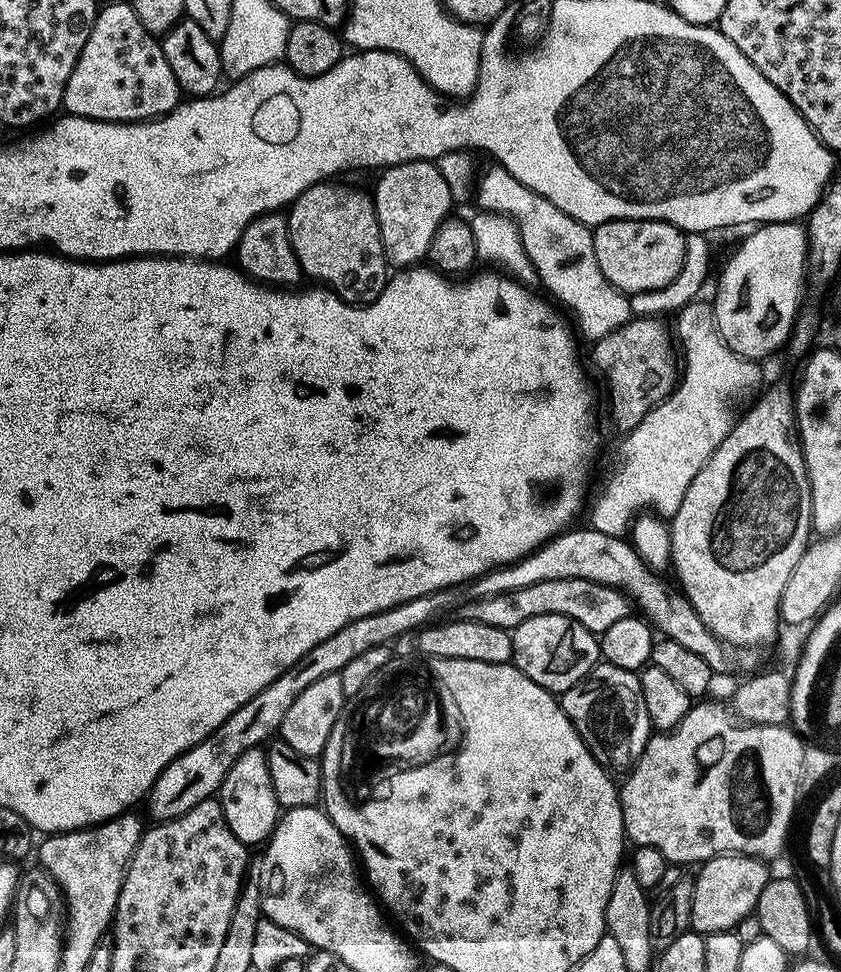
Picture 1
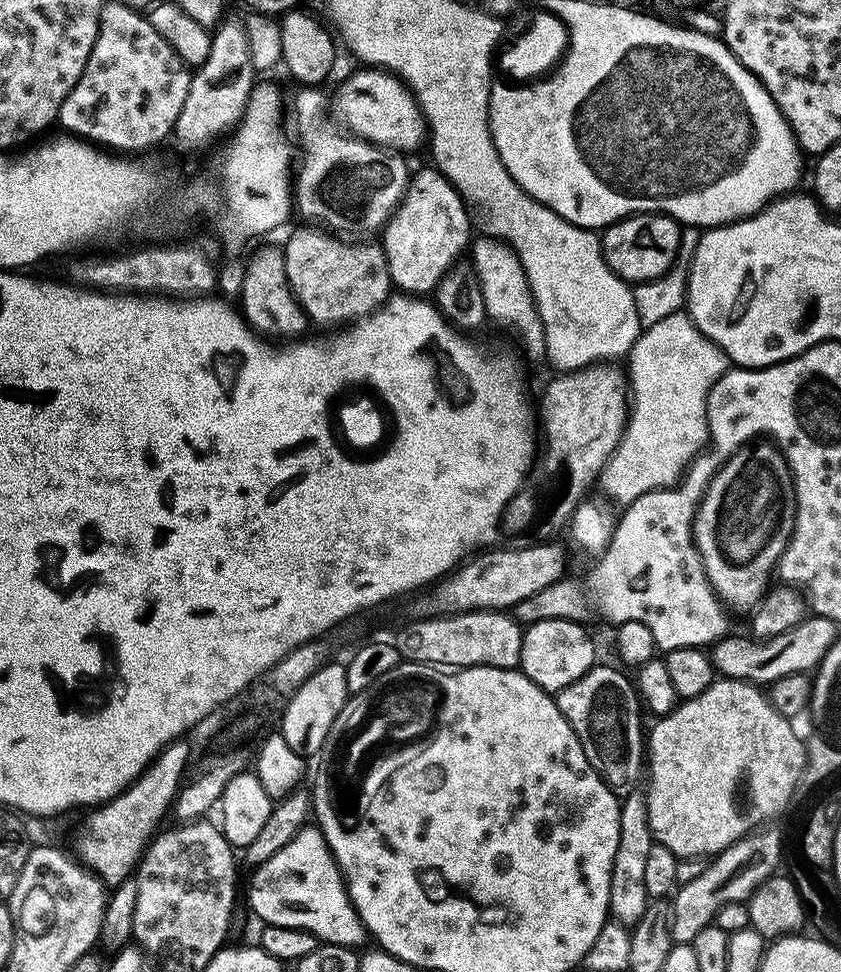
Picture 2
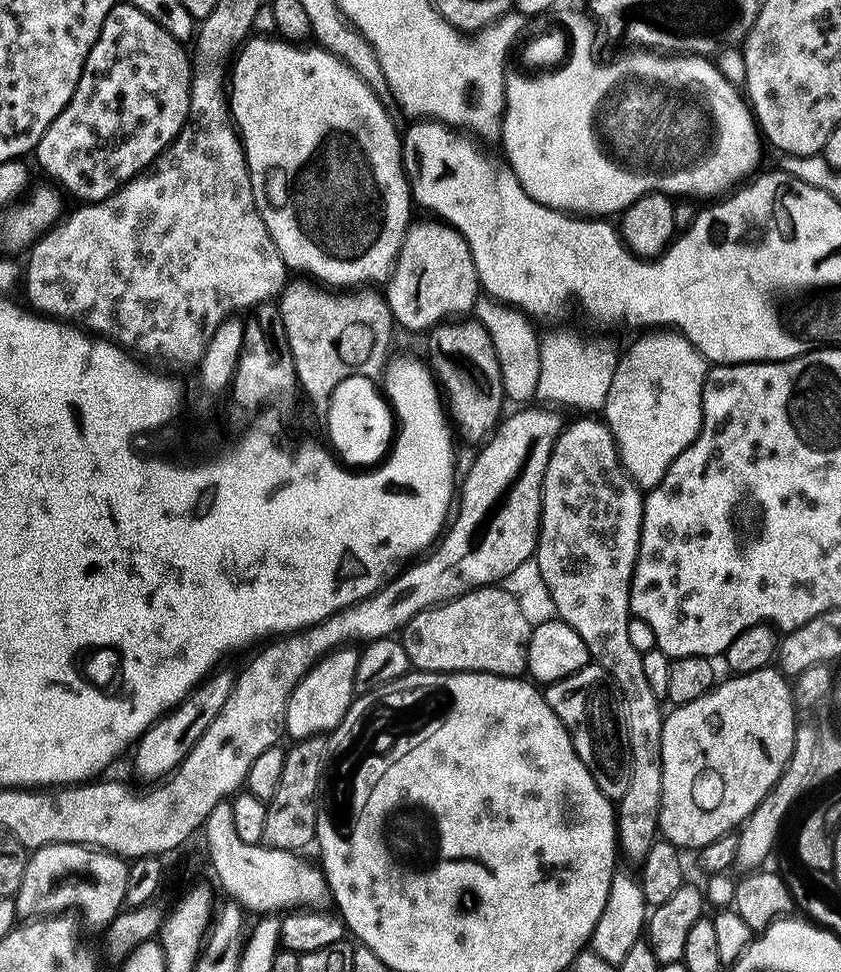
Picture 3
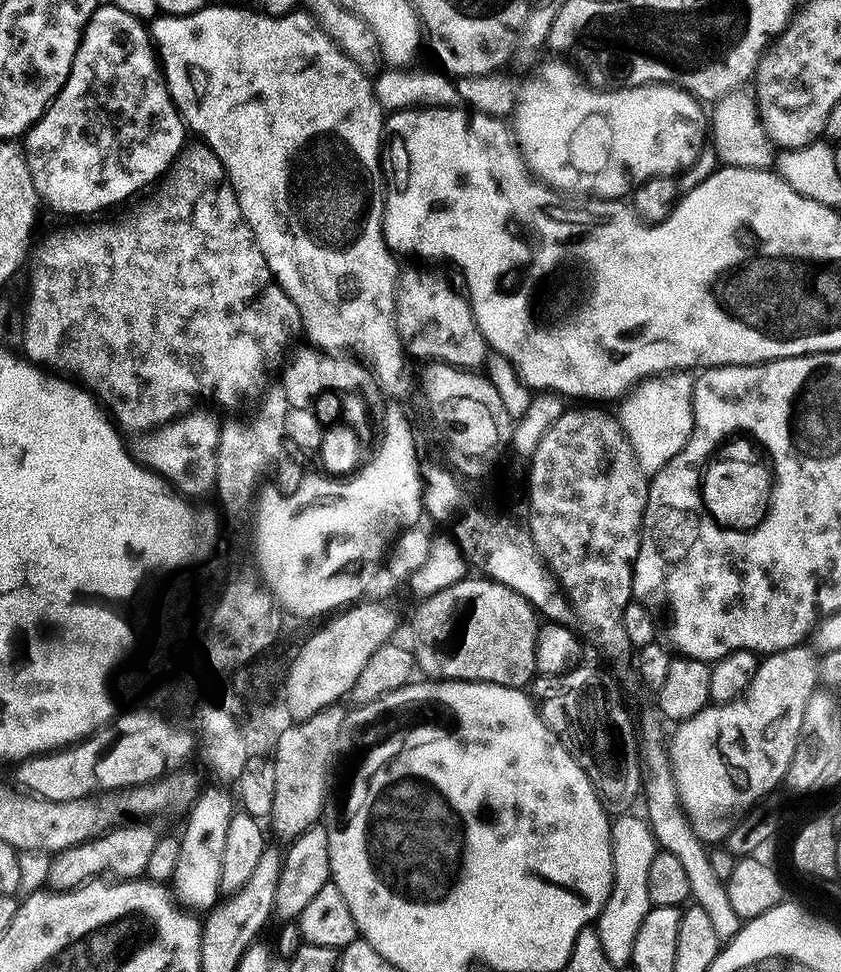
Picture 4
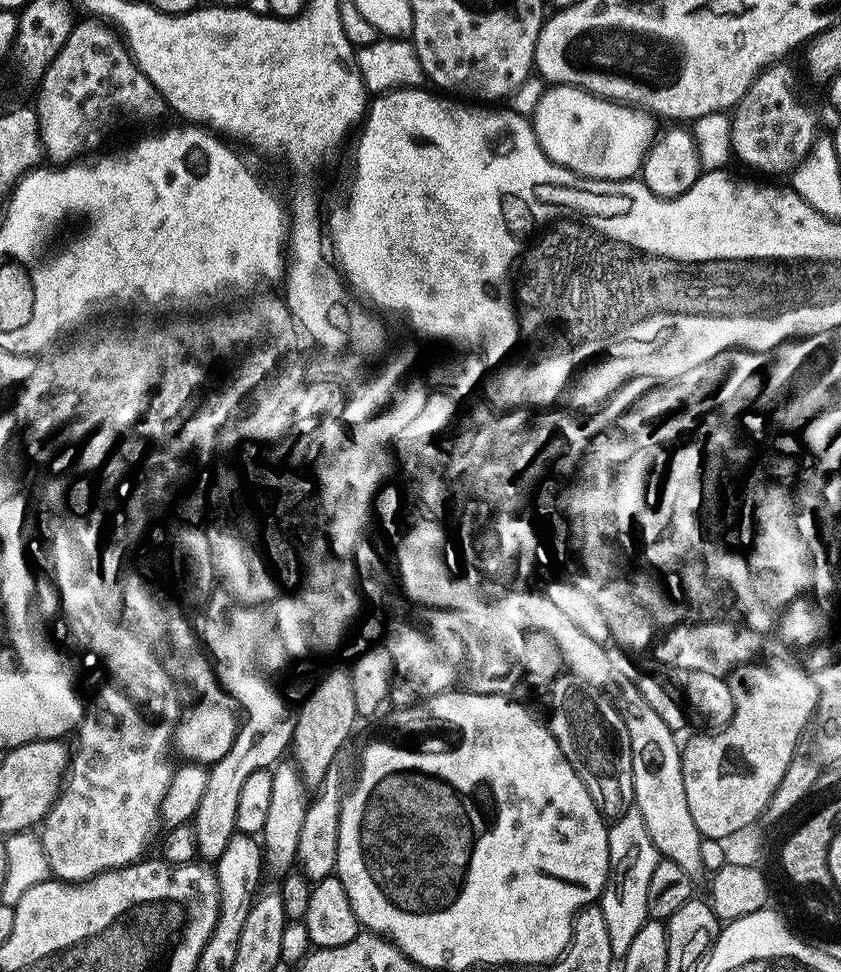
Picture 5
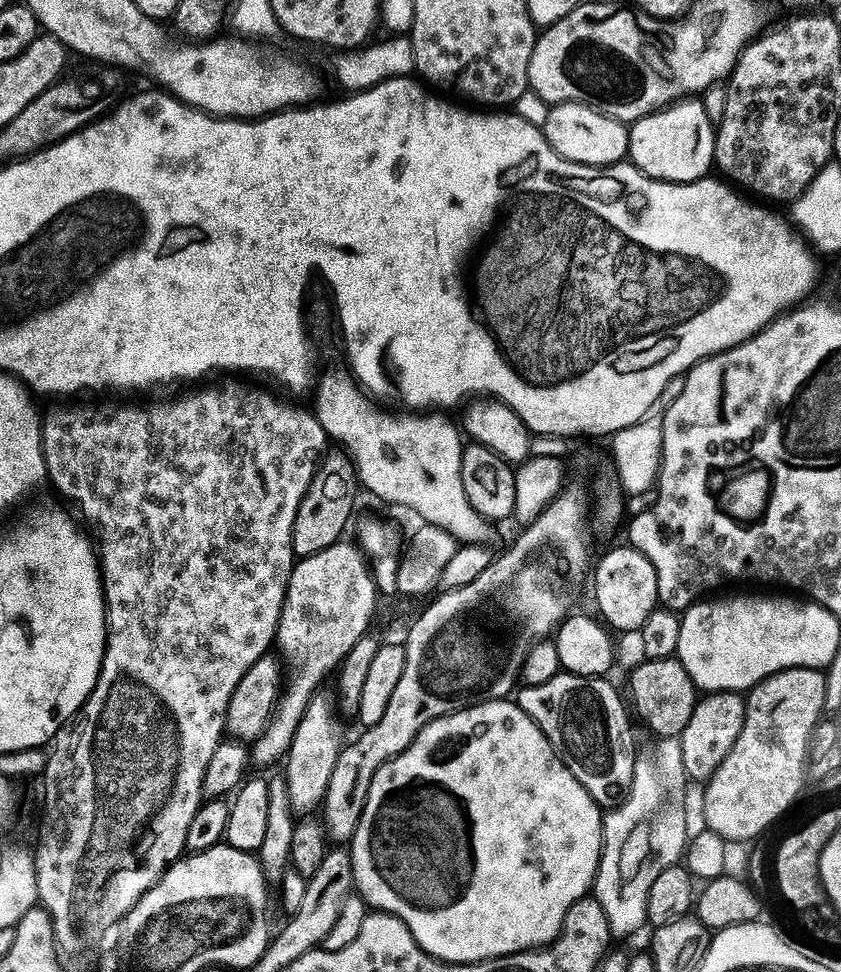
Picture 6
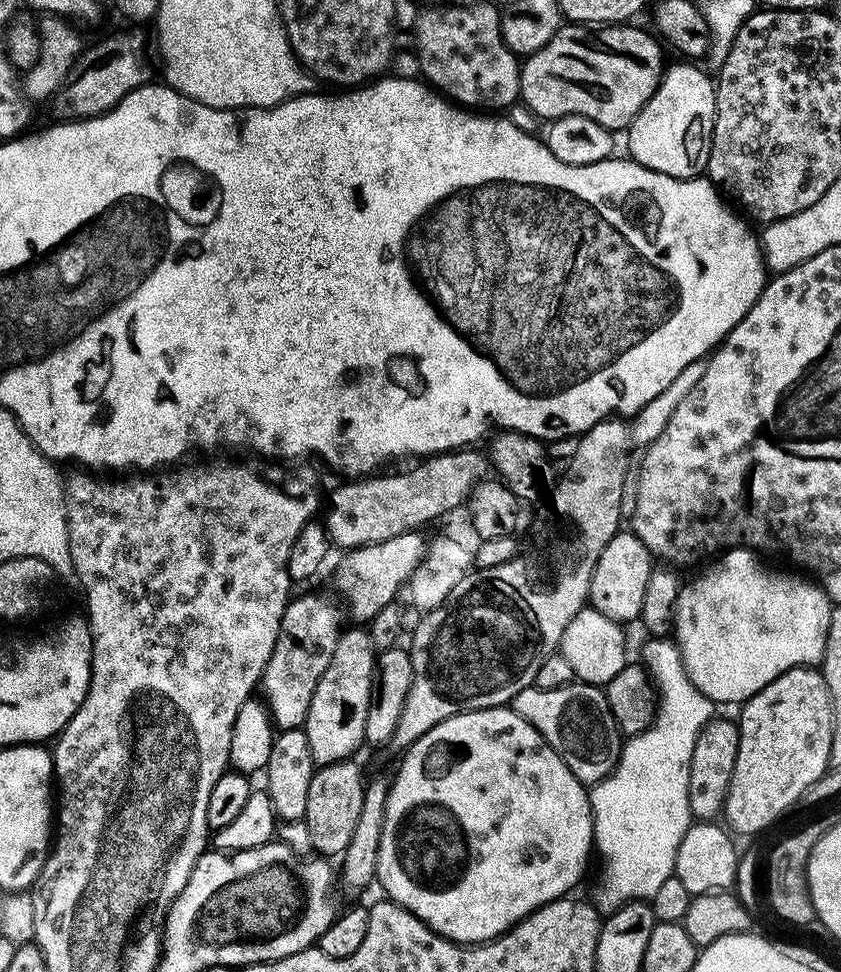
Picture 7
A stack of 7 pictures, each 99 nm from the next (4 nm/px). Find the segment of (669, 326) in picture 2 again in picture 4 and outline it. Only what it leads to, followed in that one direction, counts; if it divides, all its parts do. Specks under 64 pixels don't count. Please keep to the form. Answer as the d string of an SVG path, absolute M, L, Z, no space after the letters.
M687 371L670 372L663 376L651 376L637 384L619 405L618 419L634 446L640 468L645 476L654 478L690 442L696 428L694 422L695 379Z

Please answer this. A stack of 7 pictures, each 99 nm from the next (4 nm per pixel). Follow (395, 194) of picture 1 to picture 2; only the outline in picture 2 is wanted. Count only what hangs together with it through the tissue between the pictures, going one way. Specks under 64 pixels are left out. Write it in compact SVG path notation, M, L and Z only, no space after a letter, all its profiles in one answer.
M435 167L424 168L420 173L413 175L408 181L408 188L404 191L404 201L397 208L388 227L382 233L382 247L392 275L393 285L401 293L417 298L427 297L435 293L436 287L446 278L446 274L455 265L461 263L464 251L469 251L473 243L472 220L470 209L464 202L460 191L445 178L443 172Z

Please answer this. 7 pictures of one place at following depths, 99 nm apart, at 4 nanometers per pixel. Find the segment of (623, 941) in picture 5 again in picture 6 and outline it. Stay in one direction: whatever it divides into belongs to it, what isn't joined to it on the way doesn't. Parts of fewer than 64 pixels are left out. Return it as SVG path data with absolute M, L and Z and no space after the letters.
M664 738L657 744L660 745L654 756L637 759L636 777L627 799L604 818L604 853L596 875L594 899L606 910L617 941L646 928L650 889L662 870L677 867L685 859L690 843L683 800L684 787L689 787L690 781L684 775L682 746L676 738Z

